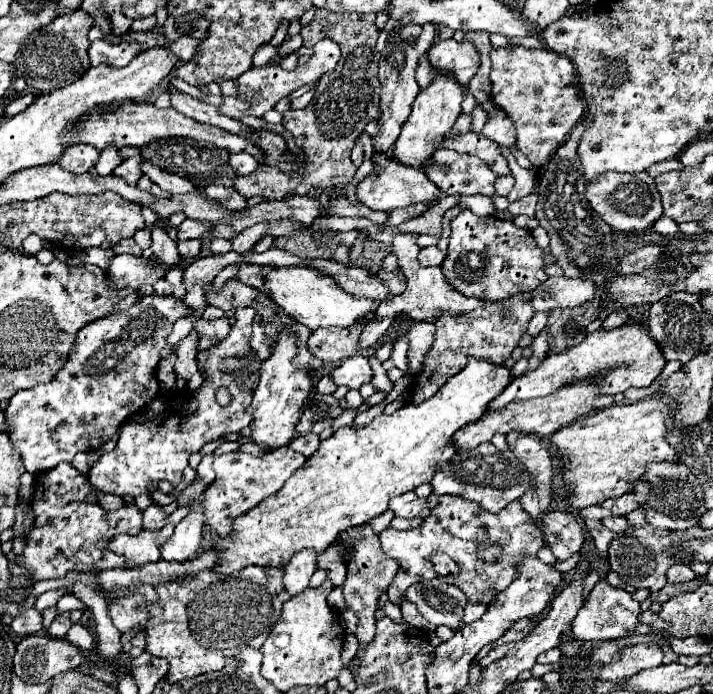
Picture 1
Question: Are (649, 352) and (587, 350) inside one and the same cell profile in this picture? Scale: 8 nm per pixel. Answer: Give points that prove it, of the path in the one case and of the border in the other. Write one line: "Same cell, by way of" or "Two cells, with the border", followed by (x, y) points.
Same cell, by way of (616, 356)

